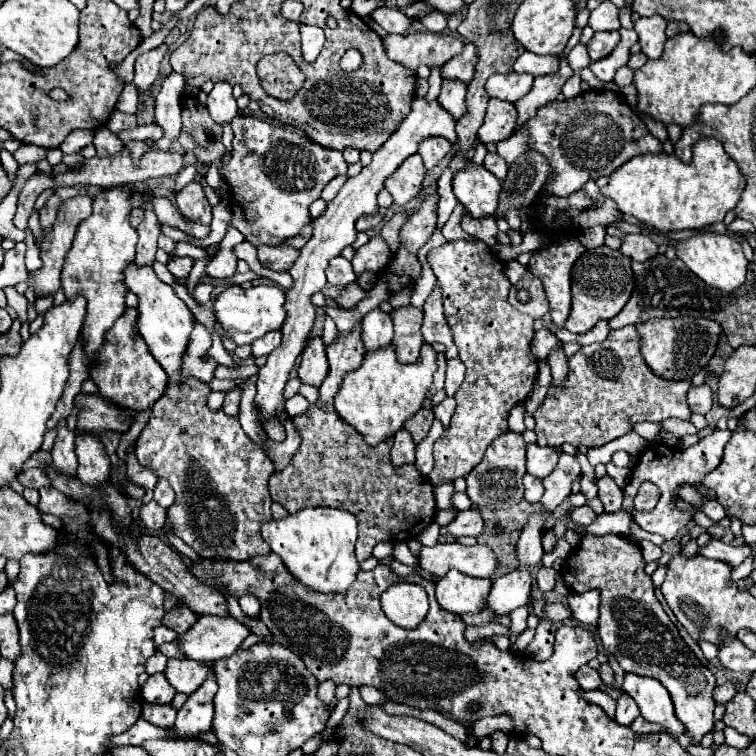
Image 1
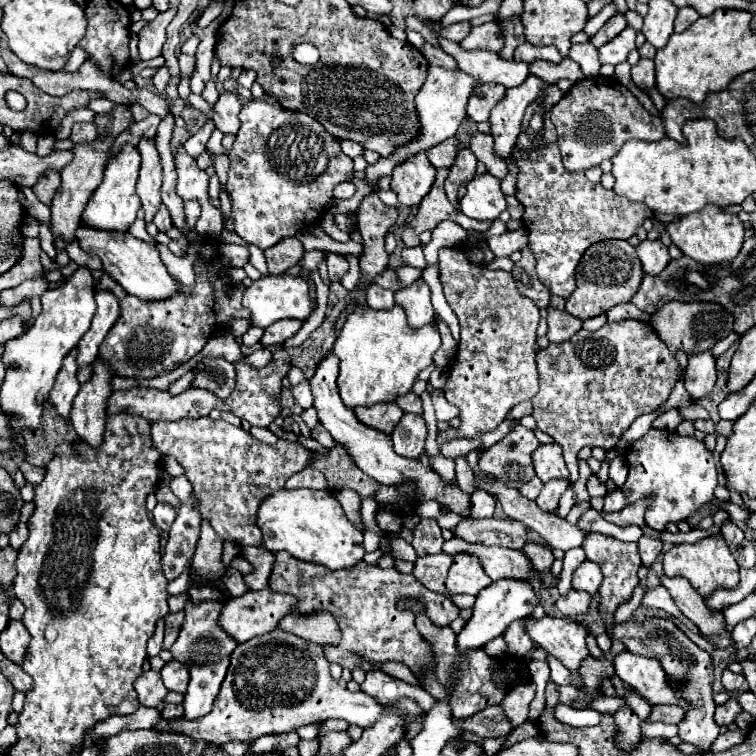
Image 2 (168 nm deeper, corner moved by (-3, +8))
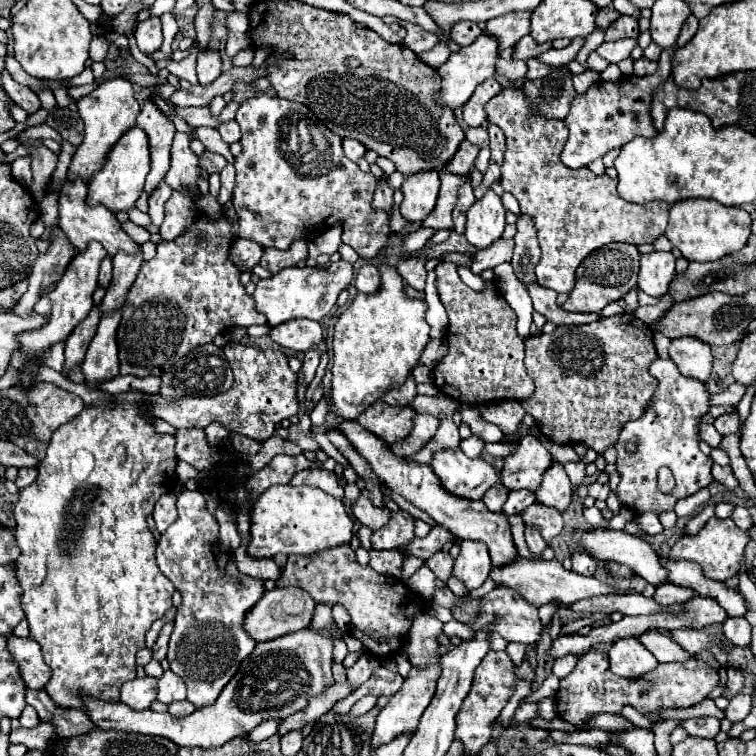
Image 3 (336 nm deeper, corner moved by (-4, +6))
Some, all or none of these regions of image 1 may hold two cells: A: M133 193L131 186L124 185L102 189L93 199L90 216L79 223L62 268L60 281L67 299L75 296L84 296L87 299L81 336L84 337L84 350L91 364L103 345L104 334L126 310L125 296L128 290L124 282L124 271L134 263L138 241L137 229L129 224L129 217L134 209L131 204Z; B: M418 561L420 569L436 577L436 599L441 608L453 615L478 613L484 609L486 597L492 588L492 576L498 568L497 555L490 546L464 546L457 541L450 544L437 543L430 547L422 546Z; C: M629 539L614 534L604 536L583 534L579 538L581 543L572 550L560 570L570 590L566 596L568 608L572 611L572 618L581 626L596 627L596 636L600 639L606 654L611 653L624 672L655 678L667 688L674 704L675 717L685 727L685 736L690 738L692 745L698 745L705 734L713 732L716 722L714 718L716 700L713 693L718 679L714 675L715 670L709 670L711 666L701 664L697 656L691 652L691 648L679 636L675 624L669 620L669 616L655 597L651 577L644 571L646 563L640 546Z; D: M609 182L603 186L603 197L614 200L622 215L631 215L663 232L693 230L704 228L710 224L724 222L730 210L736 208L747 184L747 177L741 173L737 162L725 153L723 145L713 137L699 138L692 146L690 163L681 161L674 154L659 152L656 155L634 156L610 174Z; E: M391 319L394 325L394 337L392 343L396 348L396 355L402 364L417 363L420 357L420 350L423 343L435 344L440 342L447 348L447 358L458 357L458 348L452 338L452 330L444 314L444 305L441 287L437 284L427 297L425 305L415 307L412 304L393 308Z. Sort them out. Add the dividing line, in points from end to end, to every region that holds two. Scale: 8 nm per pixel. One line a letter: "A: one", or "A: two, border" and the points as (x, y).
A: one
B: two, border (436, 579), (451, 567), (455, 567), (467, 575), (491, 579)
C: two, border (570, 592), (588, 589), (597, 591), (599, 613), (596, 626)
D: one
E: two, border (422, 307), (423, 318), (420, 330), (424, 342)

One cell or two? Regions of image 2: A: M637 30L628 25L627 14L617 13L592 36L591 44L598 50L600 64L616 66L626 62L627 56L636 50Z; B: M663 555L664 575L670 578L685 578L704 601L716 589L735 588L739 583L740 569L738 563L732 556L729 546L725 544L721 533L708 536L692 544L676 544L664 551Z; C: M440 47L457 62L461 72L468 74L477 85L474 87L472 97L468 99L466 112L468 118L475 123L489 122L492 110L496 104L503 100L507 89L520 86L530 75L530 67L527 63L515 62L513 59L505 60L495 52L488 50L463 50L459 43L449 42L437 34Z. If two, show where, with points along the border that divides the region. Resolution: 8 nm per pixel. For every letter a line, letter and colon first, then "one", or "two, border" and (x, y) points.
A: two, border (628, 26), (624, 27), (597, 49)
B: one
C: two, border (477, 85), (500, 83), (506, 89)

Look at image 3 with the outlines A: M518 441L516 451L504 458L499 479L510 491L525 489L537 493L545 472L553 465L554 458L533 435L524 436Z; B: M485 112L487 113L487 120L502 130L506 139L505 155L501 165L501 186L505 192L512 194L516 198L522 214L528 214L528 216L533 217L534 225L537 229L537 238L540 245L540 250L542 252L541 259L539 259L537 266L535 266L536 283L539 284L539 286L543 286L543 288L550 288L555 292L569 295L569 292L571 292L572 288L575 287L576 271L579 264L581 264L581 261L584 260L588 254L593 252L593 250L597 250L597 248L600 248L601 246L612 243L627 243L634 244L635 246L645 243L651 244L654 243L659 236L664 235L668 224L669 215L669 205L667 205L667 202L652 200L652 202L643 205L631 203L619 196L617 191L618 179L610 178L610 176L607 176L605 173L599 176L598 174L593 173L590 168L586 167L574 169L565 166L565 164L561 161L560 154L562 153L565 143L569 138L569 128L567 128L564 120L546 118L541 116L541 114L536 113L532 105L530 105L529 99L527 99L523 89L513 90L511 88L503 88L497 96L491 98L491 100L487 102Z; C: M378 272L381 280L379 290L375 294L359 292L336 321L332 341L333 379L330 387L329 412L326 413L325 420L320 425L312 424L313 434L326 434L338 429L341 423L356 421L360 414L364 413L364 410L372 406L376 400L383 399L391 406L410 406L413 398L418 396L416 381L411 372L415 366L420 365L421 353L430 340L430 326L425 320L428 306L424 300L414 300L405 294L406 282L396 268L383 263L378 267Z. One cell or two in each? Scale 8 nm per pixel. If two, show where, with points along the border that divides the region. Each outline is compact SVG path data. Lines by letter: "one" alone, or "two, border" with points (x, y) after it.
A: one
B: one
C: two, border (410, 372), (400, 385), (388, 389), (382, 395), (382, 398)

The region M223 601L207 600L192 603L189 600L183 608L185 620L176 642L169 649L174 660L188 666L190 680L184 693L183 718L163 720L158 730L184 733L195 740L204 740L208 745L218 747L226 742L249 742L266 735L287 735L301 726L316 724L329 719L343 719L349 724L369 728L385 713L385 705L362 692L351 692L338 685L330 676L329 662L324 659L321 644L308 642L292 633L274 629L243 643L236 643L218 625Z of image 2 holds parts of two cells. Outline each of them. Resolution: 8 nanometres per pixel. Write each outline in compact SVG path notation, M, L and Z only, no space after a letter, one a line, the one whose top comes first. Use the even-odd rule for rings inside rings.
M190 599L187 600L183 608L185 620L182 623L182 629L176 642L169 649L174 660L186 664L190 672L188 688L183 694L184 701L181 705L184 708L183 717L188 720L202 719L212 711L213 703L219 696L222 681L224 681L226 671L228 671L230 653L236 649L236 640L233 640L218 625L218 616L222 606L223 601L207 600L195 604Z
M274 629L246 642L237 643L236 649L230 653L230 664L222 681L219 696L207 716L198 720L188 720L186 717L163 720L157 729L184 733L195 740L204 740L208 745L220 747L226 742L251 743L266 735L287 735L297 731L301 726L329 719L343 719L351 725L369 728L384 715L385 705L379 704L372 696L362 691L351 692L338 684L338 681L330 676L329 662L324 659L321 644L308 642L292 633Z

